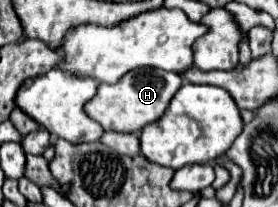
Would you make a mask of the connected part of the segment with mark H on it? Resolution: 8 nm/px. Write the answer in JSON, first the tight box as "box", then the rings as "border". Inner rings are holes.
{"box":[86,68,182,132],"border":[[[136,68],[116,84],[100,84],[98,96],[86,104],[86,114],[100,122],[104,130],[140,132],[146,124],[156,122],[164,114],[180,86],[182,78],[174,72],[162,72],[158,68]]]}

